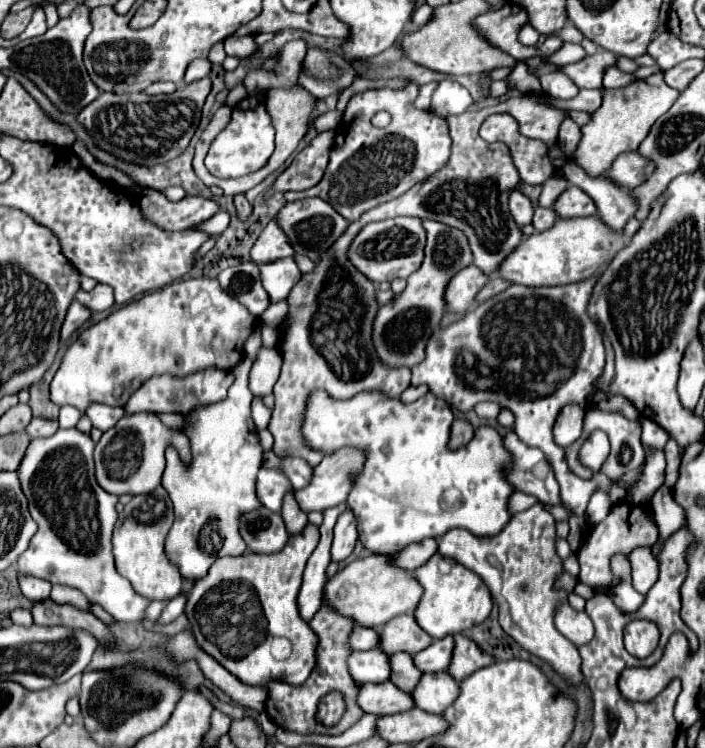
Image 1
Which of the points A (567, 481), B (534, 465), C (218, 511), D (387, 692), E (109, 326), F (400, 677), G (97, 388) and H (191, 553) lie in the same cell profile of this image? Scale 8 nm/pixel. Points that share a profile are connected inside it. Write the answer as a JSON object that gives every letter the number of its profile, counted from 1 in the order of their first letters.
{"A":1,"B":2,"C":3,"D":4,"E":5,"F":6,"G":5,"H":3}

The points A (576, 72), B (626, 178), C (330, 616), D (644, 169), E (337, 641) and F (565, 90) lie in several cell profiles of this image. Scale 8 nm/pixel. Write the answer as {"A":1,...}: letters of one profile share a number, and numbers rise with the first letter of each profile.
{"A":1,"B":2,"C":3,"D":2,"E":3,"F":4}

